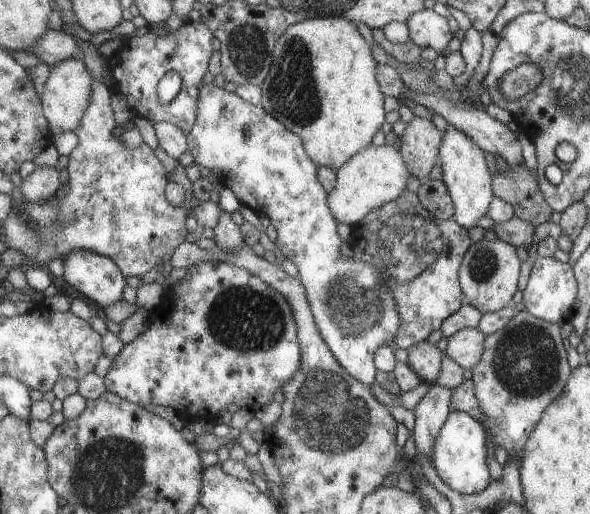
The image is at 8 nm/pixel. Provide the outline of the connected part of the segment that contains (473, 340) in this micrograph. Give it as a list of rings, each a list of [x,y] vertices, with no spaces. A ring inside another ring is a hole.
[[[461,328],[447,338],[445,356],[449,356],[463,369],[471,369],[481,357],[484,335],[477,328]]]

